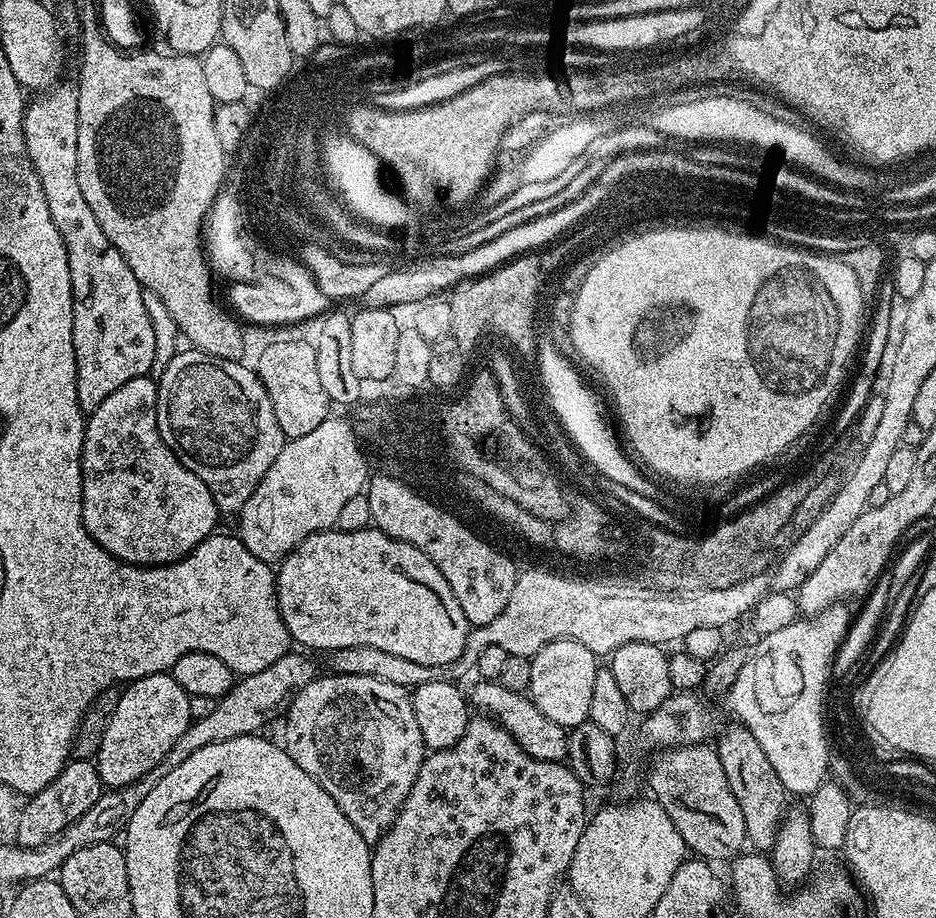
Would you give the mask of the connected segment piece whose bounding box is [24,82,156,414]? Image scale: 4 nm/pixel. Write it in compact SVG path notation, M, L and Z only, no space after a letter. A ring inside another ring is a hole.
M57 82L33 96L36 97L33 100L31 97L24 109L26 150L38 174L38 182L42 182L42 194L46 194L50 216L54 218L54 226L58 226L58 234L62 234L70 262L78 402L85 414L91 414L98 406L102 406L102 402L106 402L106 398L110 398L110 394L114 394L114 390L118 390L118 386L126 386L130 378L146 376L153 371L156 363L154 326L150 326L150 314L142 303L144 289L141 288L138 278L134 278L134 270L126 266L126 258L122 258L110 238L106 238L102 226L98 226L98 218L94 218L90 205L86 203L86 198L82 198L82 190L78 187L77 85Z

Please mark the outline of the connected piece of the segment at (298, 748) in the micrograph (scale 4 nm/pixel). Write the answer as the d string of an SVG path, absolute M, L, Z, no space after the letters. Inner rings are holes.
M317 675L316 679L310 682L310 686L303 688L293 698L292 703L288 705L286 715L283 717L283 720L285 719L285 741L283 740L283 743L287 747L290 758L294 758L294 762L298 762L298 766L302 766L302 770L306 770L306 774L310 774L310 778L318 781L322 786L322 790L326 790L326 794L330 794L330 798L334 798L334 802L338 802L338 810L342 810L342 814L346 814L346 818L350 818L350 826L354 826L354 830L358 830L358 834L362 834L365 842L372 846L384 835L384 831L390 827L392 819L400 811L400 807L404 805L405 798L410 794L410 790L418 778L418 770L422 766L426 755L422 730L418 730L418 718L414 716L414 706L412 705L409 689L402 686L393 686L390 682L378 682L378 678L370 678L369 676L327 675Z

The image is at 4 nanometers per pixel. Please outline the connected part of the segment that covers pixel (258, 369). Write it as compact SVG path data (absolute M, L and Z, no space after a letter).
M311 339L276 340L273 344L266 345L261 350L256 364L254 363L254 371L274 406L274 418L278 418L278 426L288 440L302 438L302 434L310 434L310 430L322 426L322 422L328 419L330 415L330 401L326 390L322 390L322 381L320 381L318 375L316 346Z

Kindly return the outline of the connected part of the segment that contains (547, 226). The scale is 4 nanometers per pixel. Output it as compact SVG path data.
M635 155L620 156L616 161L610 162L610 166L607 166L605 172L600 175L600 179L574 202L570 202L550 214L542 214L522 226L514 226L514 230L506 230L506 234L498 234L498 238L494 238L490 242L477 243L476 248L470 250L469 253L430 256L417 259L414 262L417 264L408 264L405 268L393 267L386 274L386 278L379 279L378 282L374 282L374 286L370 286L370 290L366 290L366 294L362 297L363 303L370 308L395 309L396 304L411 306L427 296L447 293L455 288L461 280L471 280L477 276L483 276L485 272L501 267L525 253L533 253L539 249L547 248L549 244L561 239L566 230L577 227L583 216L585 218L591 217L596 209L601 207L602 201L609 195L613 186L623 185L624 179L632 178L633 167L637 162Z

